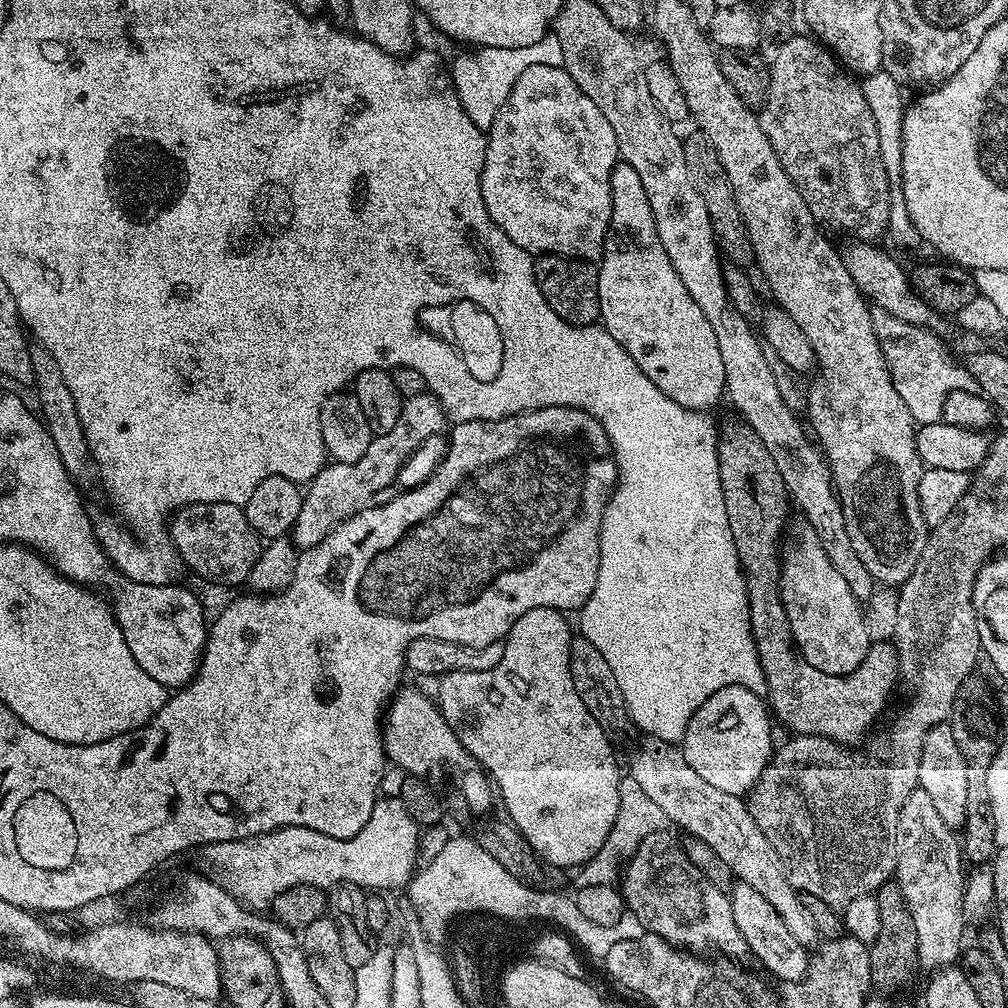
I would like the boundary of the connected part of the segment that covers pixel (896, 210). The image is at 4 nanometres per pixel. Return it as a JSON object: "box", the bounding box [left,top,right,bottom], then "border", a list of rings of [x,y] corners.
{"box":[860,71,917,244],"border":[[[886,71],[871,72],[863,77],[860,84],[862,94],[865,95],[867,105],[874,116],[875,126],[878,126],[878,150],[882,166],[886,166],[888,185],[890,186],[890,214],[888,215],[888,232],[896,240],[904,244],[917,243],[916,228],[912,224],[910,214],[906,210],[906,198],[904,197],[904,183],[902,182],[902,122],[904,121],[904,109],[906,99],[902,93],[902,85]]]}

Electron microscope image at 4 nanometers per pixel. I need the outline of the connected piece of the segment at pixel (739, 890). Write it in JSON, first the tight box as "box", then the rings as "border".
{"box":[728,882,809,982],"border":[[[741,882],[733,883],[728,901],[730,910],[734,910],[734,922],[746,942],[748,952],[764,963],[765,970],[777,976],[780,982],[803,980],[808,973],[809,949],[800,944],[794,934],[790,934],[790,929],[786,922],[782,922],[778,910],[774,910],[774,906],[770,906],[770,902],[766,902],[766,898],[762,898],[762,894],[754,890],[754,886]]]}

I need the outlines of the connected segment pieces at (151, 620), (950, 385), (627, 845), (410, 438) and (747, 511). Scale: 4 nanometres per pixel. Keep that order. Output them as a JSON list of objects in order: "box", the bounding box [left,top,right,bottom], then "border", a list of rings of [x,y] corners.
[{"box":[110,582,209,690],"border":[[[177,582],[167,584],[129,583],[129,588],[116,592],[116,601],[110,607],[134,662],[154,678],[165,690],[179,690],[196,674],[200,657],[204,654],[204,641],[208,639],[209,625],[204,624],[200,600],[188,588]]]},{"box":[872,307,977,425],"border":[[[878,307],[872,308],[872,325],[884,360],[888,364],[894,390],[898,390],[898,398],[906,402],[906,410],[910,410],[917,425],[941,423],[943,403],[946,402],[948,394],[958,390],[977,391],[974,378],[969,374],[967,367],[963,363],[955,364],[948,357],[948,352],[937,333],[922,325],[904,322]]]},{"box":[575,778,670,889],"border":[[[631,778],[621,779],[618,790],[618,818],[614,818],[614,830],[606,838],[602,850],[598,850],[595,858],[588,861],[579,869],[575,887],[577,889],[586,886],[615,885],[621,879],[622,869],[628,863],[629,858],[650,838],[650,834],[658,834],[669,827],[670,821],[666,814],[662,814],[661,808],[642,791],[642,786]]]},{"box":[290,390,446,549],"border":[[[425,390],[417,396],[405,399],[404,409],[394,426],[394,430],[373,435],[370,446],[366,446],[366,454],[358,458],[358,462],[345,464],[329,463],[312,480],[307,481],[303,489],[302,510],[298,514],[296,524],[290,531],[290,539],[297,549],[313,548],[322,538],[326,538],[344,520],[349,520],[363,508],[369,507],[372,500],[383,488],[397,483],[397,476],[405,462],[426,438],[445,431],[446,413],[439,400],[431,392]]]},{"box":[716,422,900,745],"border":[[[737,422],[725,428],[723,425],[716,449],[726,518],[730,522],[730,534],[748,587],[752,637],[766,678],[766,703],[771,715],[779,723],[781,720],[789,728],[789,733],[825,736],[837,744],[855,745],[856,736],[862,735],[875,722],[876,716],[883,714],[888,695],[896,684],[900,657],[896,655],[895,643],[869,643],[866,658],[862,658],[859,666],[845,676],[831,676],[806,662],[796,647],[780,597],[780,531],[790,509],[782,474],[778,474],[778,466],[774,466],[774,458],[770,458],[766,442],[754,434],[749,424]]]}]

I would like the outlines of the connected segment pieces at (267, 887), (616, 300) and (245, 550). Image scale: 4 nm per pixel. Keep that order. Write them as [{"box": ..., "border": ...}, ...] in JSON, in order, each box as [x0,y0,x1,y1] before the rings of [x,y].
[{"box":[218,796,422,906],"border":[[[385,796],[377,799],[370,822],[366,822],[354,838],[330,838],[306,826],[279,828],[274,833],[276,860],[224,860],[218,880],[225,891],[245,906],[267,905],[281,892],[305,884],[325,890],[345,882],[365,890],[403,889],[417,871],[416,859],[422,856],[421,833],[421,825],[401,800]]]},{"box":[598,162,725,410],"border":[[[617,162],[610,174],[610,194],[612,195],[612,213],[610,226],[604,239],[604,255],[598,261],[598,298],[600,299],[599,323],[613,336],[621,346],[638,362],[638,366],[674,402],[693,410],[712,410],[725,395],[724,367],[722,354],[718,354],[718,342],[714,339],[714,330],[706,322],[706,314],[698,307],[698,302],[690,298],[690,290],[682,286],[678,270],[670,266],[666,250],[658,238],[654,214],[650,210],[650,198],[642,187],[642,178],[638,178],[634,166]]]},{"box":[170,504,261,584],"border":[[[187,504],[171,517],[170,535],[176,555],[188,568],[193,568],[204,580],[212,584],[241,584],[248,579],[254,562],[260,557],[261,537],[246,522],[246,514],[239,504]]]}]

